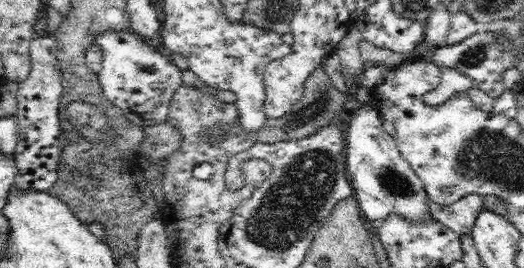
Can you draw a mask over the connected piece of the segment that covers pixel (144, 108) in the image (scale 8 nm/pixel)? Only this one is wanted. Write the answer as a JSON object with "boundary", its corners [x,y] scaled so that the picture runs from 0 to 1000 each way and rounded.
{"boundary":[[[200,112],[181,134],[179,172],[189,172],[195,194],[197,235],[185,287],[198,362],[225,396],[235,433],[258,470],[315,459],[328,358],[349,313],[347,261],[254,116],[231,127]]]}

